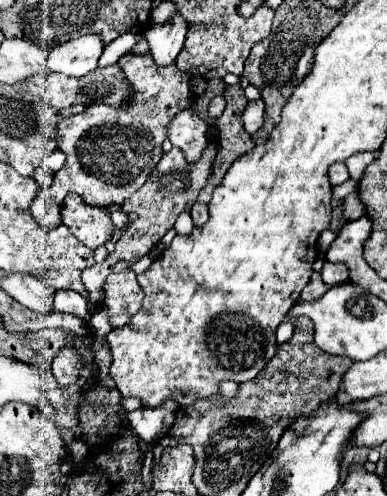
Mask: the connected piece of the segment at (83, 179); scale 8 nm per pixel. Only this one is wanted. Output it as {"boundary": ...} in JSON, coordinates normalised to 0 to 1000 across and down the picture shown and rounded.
{"boundary":[[[385,103],[364,107],[364,111],[344,111],[344,107],[318,111],[307,119],[307,131],[313,131],[323,155],[333,159],[333,167],[344,175],[339,212],[313,220],[313,216],[282,216],[282,212],[266,212],[266,208],[245,208],[245,212],[230,212],[214,228],[163,240],[147,256],[147,292],[173,313],[173,325],[142,349],[137,373],[121,377],[121,381],[106,381],[80,409],[80,433],[121,466],[142,462],[163,450],[158,446],[158,417],[163,417],[163,405],[178,389],[199,389],[209,397],[209,405],[220,413],[235,413],[235,417],[282,417],[282,413],[297,413],[297,409],[318,409],[328,397],[339,397],[380,365],[385,349],[401,341],[406,325],[416,321],[416,313],[421,313],[416,288],[432,276],[426,268],[432,268],[437,244],[463,224],[499,212],[499,204],[504,204],[504,196],[494,188],[494,153],[483,147],[468,147],[457,139],[457,131],[426,131],[426,135],[401,131]]]}

